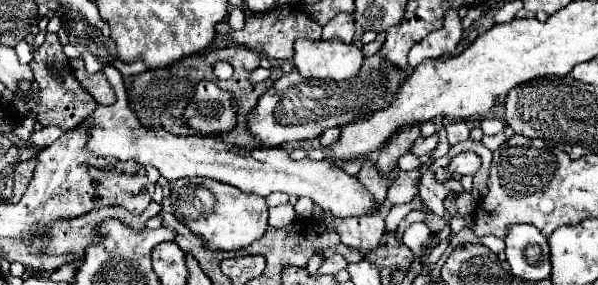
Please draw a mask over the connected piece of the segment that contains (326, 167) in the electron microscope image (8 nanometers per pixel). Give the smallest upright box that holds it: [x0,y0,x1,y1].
[89,67,377,217]

